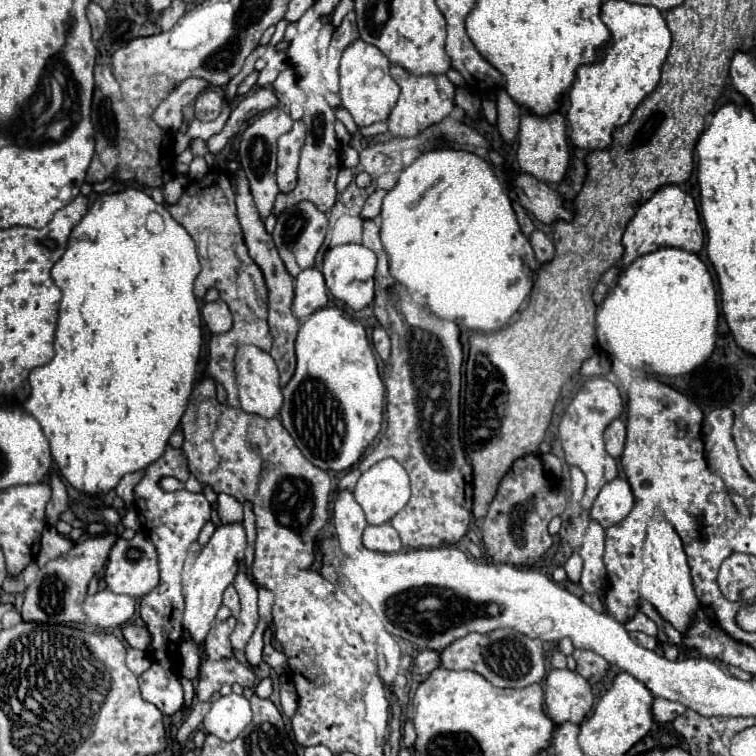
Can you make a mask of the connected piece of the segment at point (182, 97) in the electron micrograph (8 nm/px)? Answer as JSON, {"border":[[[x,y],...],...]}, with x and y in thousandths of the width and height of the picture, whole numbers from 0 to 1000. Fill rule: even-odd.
{"border":[[[250,103],[242,106],[231,122],[224,124],[224,130],[216,135],[213,143],[208,143],[208,164],[221,167],[221,175],[234,175],[234,153],[239,148],[239,159],[242,159],[242,143],[250,140],[261,124],[266,124],[271,116],[276,116],[274,106],[266,103]],[[218,148],[218,151],[216,151]]]}

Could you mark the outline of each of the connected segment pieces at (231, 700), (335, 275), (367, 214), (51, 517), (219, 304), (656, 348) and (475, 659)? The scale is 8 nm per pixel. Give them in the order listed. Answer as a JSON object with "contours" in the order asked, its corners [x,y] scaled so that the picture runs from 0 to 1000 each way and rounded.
{"contours":[[[[303,918],[282,929],[279,939],[269,950],[269,963],[298,981],[311,979],[313,971],[332,955],[332,937],[324,921]]],[[[454,323],[438,328],[430,336],[427,365],[435,386],[446,397],[454,397],[467,410],[480,410],[496,394],[496,370],[493,370],[496,354],[499,354],[499,339],[488,328],[483,328],[480,323]]],[[[499,251],[499,254],[493,254],[493,257],[485,262],[485,267],[483,267],[483,272],[480,272],[480,280],[478,280],[478,288],[480,288],[480,291],[496,291],[496,288],[501,286],[507,259],[509,259],[509,254],[507,254],[507,251]]],[[[67,622],[65,640],[67,640],[67,661],[62,667],[60,685],[65,693],[73,693],[78,688],[78,680],[89,675],[89,646],[73,622]]],[[[295,397],[270,402],[266,407],[266,418],[282,442],[295,442],[306,437],[306,413]]],[[[872,328],[845,339],[824,357],[813,381],[790,405],[790,447],[795,463],[819,474],[824,481],[853,489],[856,495],[893,499],[925,487],[946,463],[950,438],[950,389],[943,368],[923,336],[901,328]]],[[[660,831],[647,839],[623,836],[583,862],[583,881],[591,886],[626,886],[657,910],[694,910],[721,897],[718,849],[673,831]]]]}

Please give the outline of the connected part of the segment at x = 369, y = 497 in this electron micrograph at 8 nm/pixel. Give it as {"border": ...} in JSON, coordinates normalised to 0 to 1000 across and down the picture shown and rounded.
{"border":[[[509,606],[504,611],[499,611],[496,616],[491,616],[485,624],[480,624],[470,643],[467,656],[470,656],[472,667],[480,672],[483,683],[485,683],[485,690],[491,696],[504,696],[509,690],[517,693],[520,683],[536,667],[541,669],[541,667],[554,667],[557,664],[557,653],[546,653],[546,648],[541,648],[541,630],[538,630],[536,619],[520,606]]]}

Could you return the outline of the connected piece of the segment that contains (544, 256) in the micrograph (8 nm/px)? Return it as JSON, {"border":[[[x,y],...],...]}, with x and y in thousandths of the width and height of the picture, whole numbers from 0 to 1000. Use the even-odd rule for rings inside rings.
{"border":[[[708,304],[708,307],[700,312],[700,317],[702,317],[702,325],[705,325],[705,331],[708,331],[708,339],[710,339],[710,347],[713,347],[713,349],[724,349],[724,347],[731,344],[731,339],[734,339],[734,325],[731,325],[731,320],[729,320],[716,304]]]}

